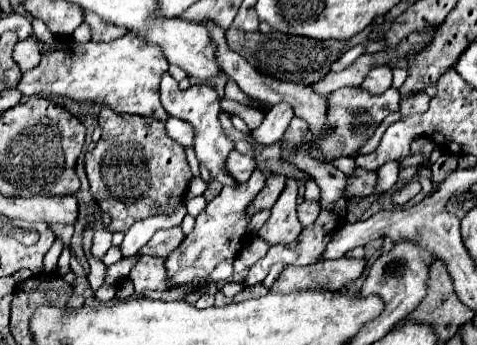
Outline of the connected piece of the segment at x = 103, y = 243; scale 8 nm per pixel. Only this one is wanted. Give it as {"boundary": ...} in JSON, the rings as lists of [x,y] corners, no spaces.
{"boundary":[[[96,221],[92,225],[94,229],[94,245],[92,245],[92,255],[96,259],[102,259],[106,255],[106,251],[112,247],[112,233],[104,229],[102,221]]]}

